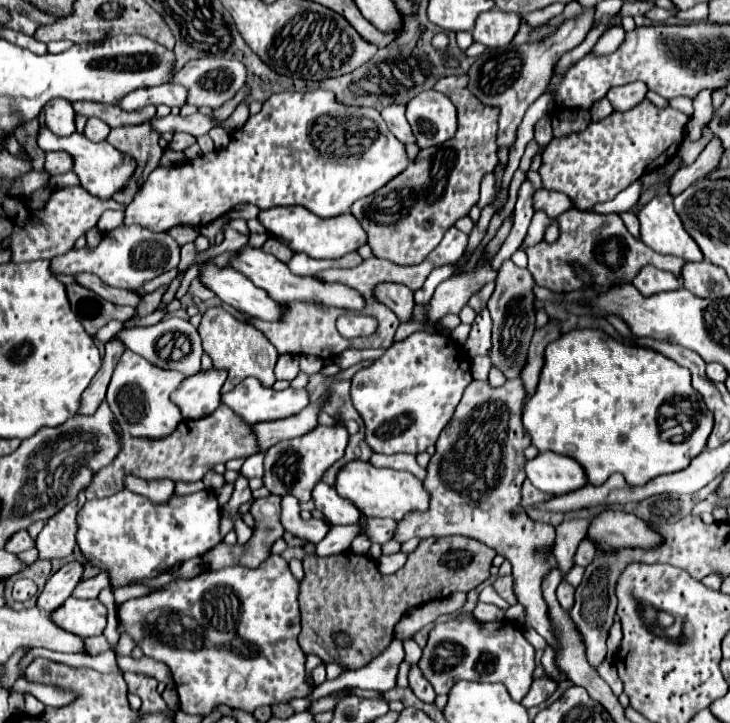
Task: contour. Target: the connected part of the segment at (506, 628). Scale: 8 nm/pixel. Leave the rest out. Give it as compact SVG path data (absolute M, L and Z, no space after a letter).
M460 611L452 619L436 623L434 629L430 631L428 645L424 647L424 653L418 661L418 667L422 669L424 677L432 683L434 691L448 693L450 687L456 681L484 681L484 683L504 683L508 687L508 693L514 701L522 701L522 697L528 693L532 681L534 681L534 647L528 643L524 637L524 629L512 621L492 621L492 623L482 623L478 621L472 613Z

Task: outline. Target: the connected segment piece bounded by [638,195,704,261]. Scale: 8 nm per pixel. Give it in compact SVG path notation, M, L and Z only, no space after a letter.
M656 195L638 209L640 241L658 253L670 253L684 261L702 261L704 255L696 241L684 231L674 211L672 195Z

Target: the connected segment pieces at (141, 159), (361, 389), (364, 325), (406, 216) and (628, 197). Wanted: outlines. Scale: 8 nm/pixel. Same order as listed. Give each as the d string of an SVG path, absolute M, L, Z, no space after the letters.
M142 123L136 127L116 127L110 131L108 143L112 143L118 151L134 157L138 163L134 177L130 179L126 189L114 195L114 201L122 205L132 203L140 185L144 185L144 179L160 165L162 149L158 145L158 137L160 135L156 135L148 123Z
M418 331L402 341L396 341L390 349L384 351L380 359L360 369L352 377L352 403L366 423L366 443L370 445L370 449L374 453L386 453L386 455L392 455L392 453L416 455L420 451L426 451L430 445L434 445L440 431L452 419L452 413L456 405L460 403L460 397L466 385L472 381L468 361L470 359L466 357L466 351L462 359L460 345L452 341L450 337Z
M344 315L338 321L338 331L344 337L362 337L362 335L372 335L376 329L376 321L364 317L364 315Z
M468 75L442 77L434 89L448 95L458 109L456 137L442 145L420 149L416 161L408 163L408 171L402 171L380 191L352 205L352 215L368 233L372 253L398 265L420 263L442 241L446 229L460 217L468 215L470 207L478 201L484 173L494 171L498 163L498 107L484 105L476 99L476 95L468 89Z
M634 181L630 187L626 187L624 191L620 191L612 201L608 203L600 203L594 207L594 211L602 211L602 213L620 213L620 211L626 211L630 207L636 205L636 199L640 195L640 187L642 183L640 181Z

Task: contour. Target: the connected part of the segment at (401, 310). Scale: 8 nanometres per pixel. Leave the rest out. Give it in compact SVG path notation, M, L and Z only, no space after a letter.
M378 283L374 287L376 299L380 299L388 309L392 309L400 321L408 321L414 307L414 293L402 283Z

